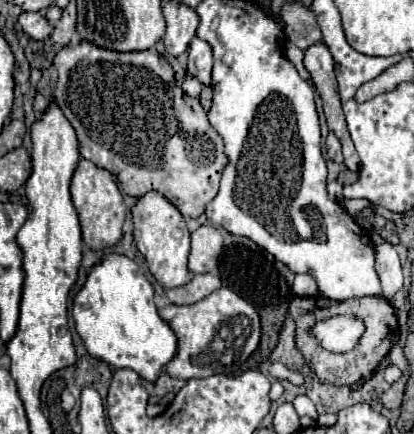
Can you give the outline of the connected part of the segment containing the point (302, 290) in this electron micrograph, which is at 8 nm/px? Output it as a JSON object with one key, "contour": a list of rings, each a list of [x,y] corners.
{"contour":[[[306,273],[304,275],[296,275],[292,289],[300,297],[312,297],[312,295],[318,293],[318,285],[316,285],[314,277],[312,275],[306,275]]]}

